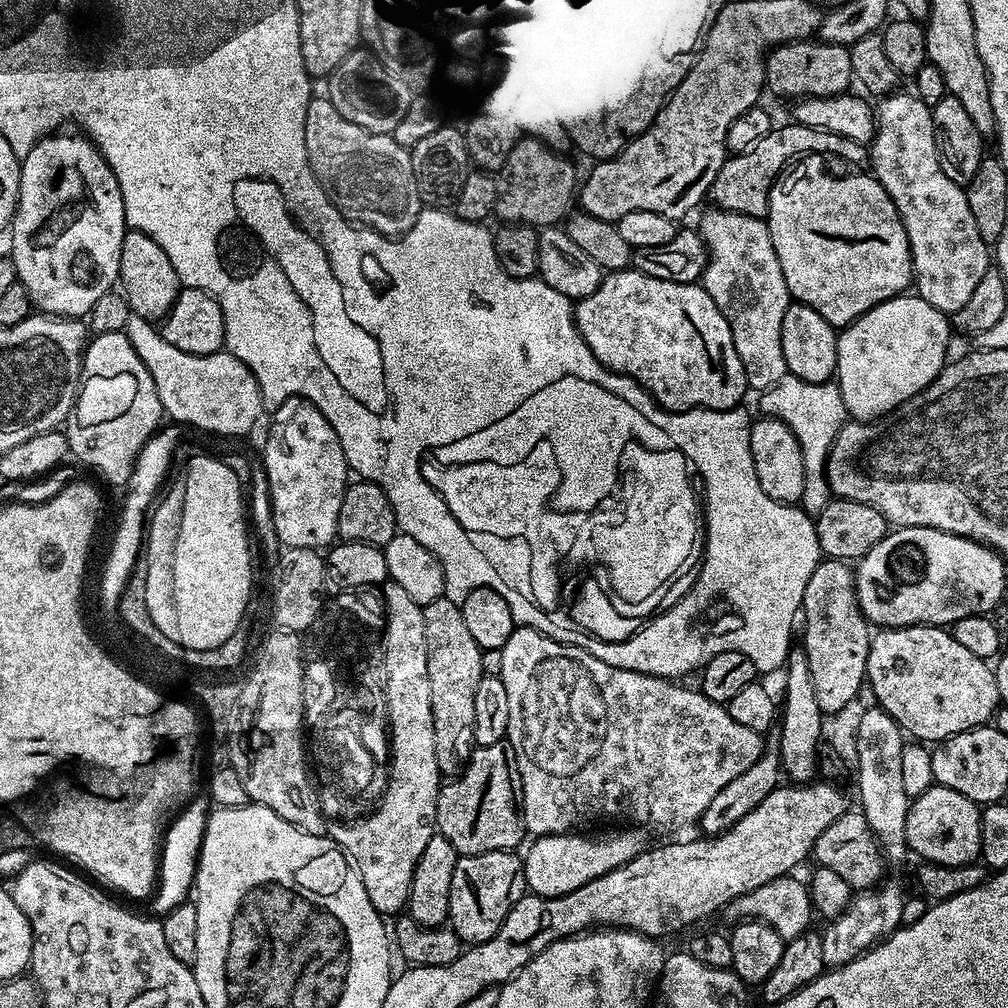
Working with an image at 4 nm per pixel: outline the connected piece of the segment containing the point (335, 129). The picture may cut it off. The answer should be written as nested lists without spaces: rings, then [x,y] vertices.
[[[313,98],[306,110],[306,154],[314,178],[345,220],[393,238],[404,236],[406,230],[418,222],[422,205],[414,182],[412,154],[409,149],[398,146],[392,135],[368,132],[362,126],[354,126],[354,122],[346,122],[346,118],[334,110],[327,98]]]

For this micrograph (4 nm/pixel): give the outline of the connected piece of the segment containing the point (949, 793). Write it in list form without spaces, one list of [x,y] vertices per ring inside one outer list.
[[[933,783],[921,796],[915,797],[906,809],[906,842],[913,853],[921,856],[921,861],[944,867],[962,867],[971,865],[980,856],[982,808],[966,798],[966,794],[958,794],[958,790]]]

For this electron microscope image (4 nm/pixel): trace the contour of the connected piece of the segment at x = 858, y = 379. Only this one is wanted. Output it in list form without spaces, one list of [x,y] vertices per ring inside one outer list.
[[[915,294],[895,296],[866,310],[836,338],[835,379],[845,413],[852,420],[879,420],[930,386],[949,359],[948,332],[949,317]]]

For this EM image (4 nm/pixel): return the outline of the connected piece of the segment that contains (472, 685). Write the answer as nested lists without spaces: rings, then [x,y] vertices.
[[[439,596],[434,602],[422,607],[422,627],[426,630],[426,670],[430,682],[430,710],[434,718],[434,754],[441,777],[455,778],[468,767],[476,739],[474,738],[474,693],[478,682],[484,677],[482,670],[482,649],[470,635],[466,621],[462,619],[459,604]]]

